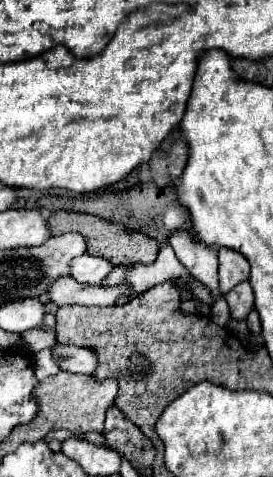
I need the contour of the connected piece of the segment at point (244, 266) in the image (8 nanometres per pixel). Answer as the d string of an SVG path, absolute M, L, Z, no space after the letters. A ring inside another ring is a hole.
M220 248L218 250L220 258L220 292L228 294L236 284L244 282L250 278L250 264L248 260L238 254L236 250L230 248Z

